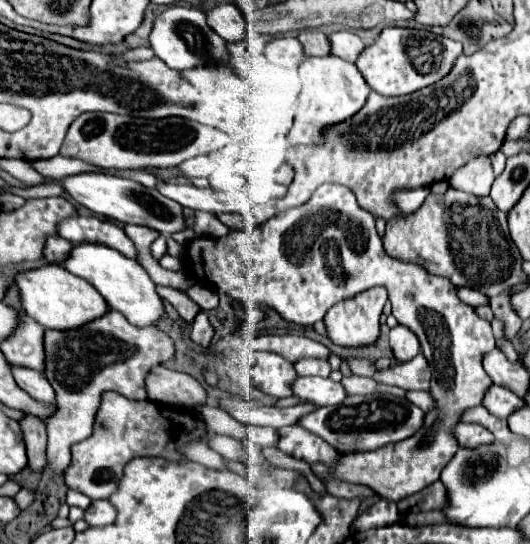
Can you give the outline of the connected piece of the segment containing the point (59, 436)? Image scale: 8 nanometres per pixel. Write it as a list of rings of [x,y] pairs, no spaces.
[[[107,310],[105,316],[91,320],[83,328],[71,332],[45,330],[45,378],[57,392],[57,414],[47,424],[47,468],[65,472],[71,460],[71,444],[91,436],[97,406],[103,392],[119,392],[129,400],[145,400],[145,374],[175,356],[173,342],[157,326],[137,328],[117,310]]]

